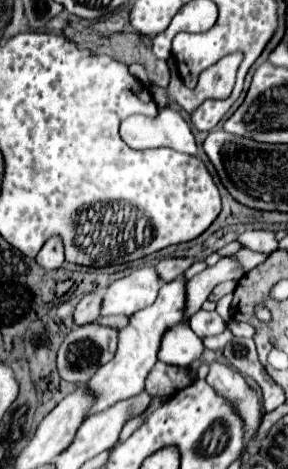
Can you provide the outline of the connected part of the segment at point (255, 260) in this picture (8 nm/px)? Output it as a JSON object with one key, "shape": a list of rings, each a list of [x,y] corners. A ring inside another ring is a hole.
{"shape":[[[240,249],[240,251],[236,253],[236,257],[238,257],[238,261],[242,263],[242,267],[244,267],[244,269],[254,269],[256,265],[264,263],[268,255],[266,255],[266,253],[252,251],[252,249]]]}

